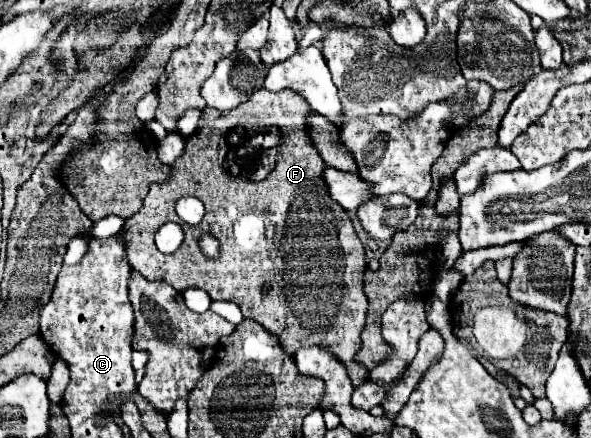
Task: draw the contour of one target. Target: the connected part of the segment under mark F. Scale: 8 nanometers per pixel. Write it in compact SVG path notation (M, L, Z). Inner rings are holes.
M522 87L496 91L492 113L484 113L484 117L476 117L476 121L452 133L440 159L432 165L434 187L424 199L424 209L420 209L418 219L408 227L410 231L406 229L392 237L390 247L378 259L378 271L366 269L366 249L354 231L350 215L324 189L320 173L326 165L304 129L310 105L298 93L292 93L292 89L278 93L260 89L244 105L222 113L216 121L206 123L202 133L186 141L184 153L170 167L170 177L162 183L152 183L142 209L124 223L128 263L146 279L168 281L180 293L198 287L214 301L236 303L244 317L258 321L268 333L278 337L286 355L294 357L298 349L312 345L328 349L348 369L352 385L360 387L368 381L368 369L388 355L380 333L384 309L396 297L428 299L428 291L420 287L418 275L422 271L440 271L436 229L456 231L458 213L440 219L434 211L440 177L452 177L456 165L462 165L476 149L496 147L498 125L520 91ZM186 195L198 197L206 207L206 215L196 227L184 223L174 211L176 201ZM168 221L184 229L184 241L172 255L160 253L154 245L156 229ZM414 231L426 233L416 239ZM202 233L220 241L218 259L210 259L200 251L198 239ZM266 281L272 283L268 295L262 293Z

